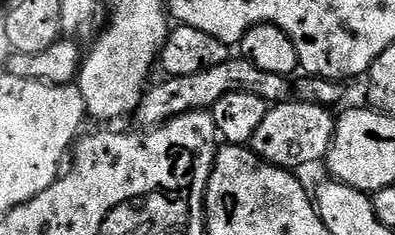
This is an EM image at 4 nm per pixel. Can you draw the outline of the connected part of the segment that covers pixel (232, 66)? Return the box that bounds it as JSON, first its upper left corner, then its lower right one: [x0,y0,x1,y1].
[137,57,293,128]

